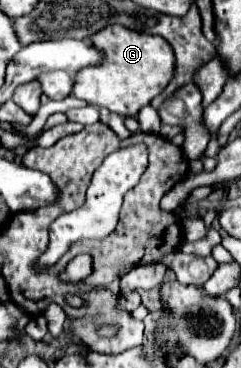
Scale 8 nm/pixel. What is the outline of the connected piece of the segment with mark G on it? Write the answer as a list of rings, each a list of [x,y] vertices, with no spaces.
[[[109,26],[91,38],[93,44],[103,48],[105,60],[101,66],[85,68],[75,74],[73,96],[93,104],[97,108],[107,108],[121,116],[137,116],[139,110],[165,90],[169,80],[175,76],[175,54],[171,44],[161,36],[151,36],[135,32],[123,26]]]

